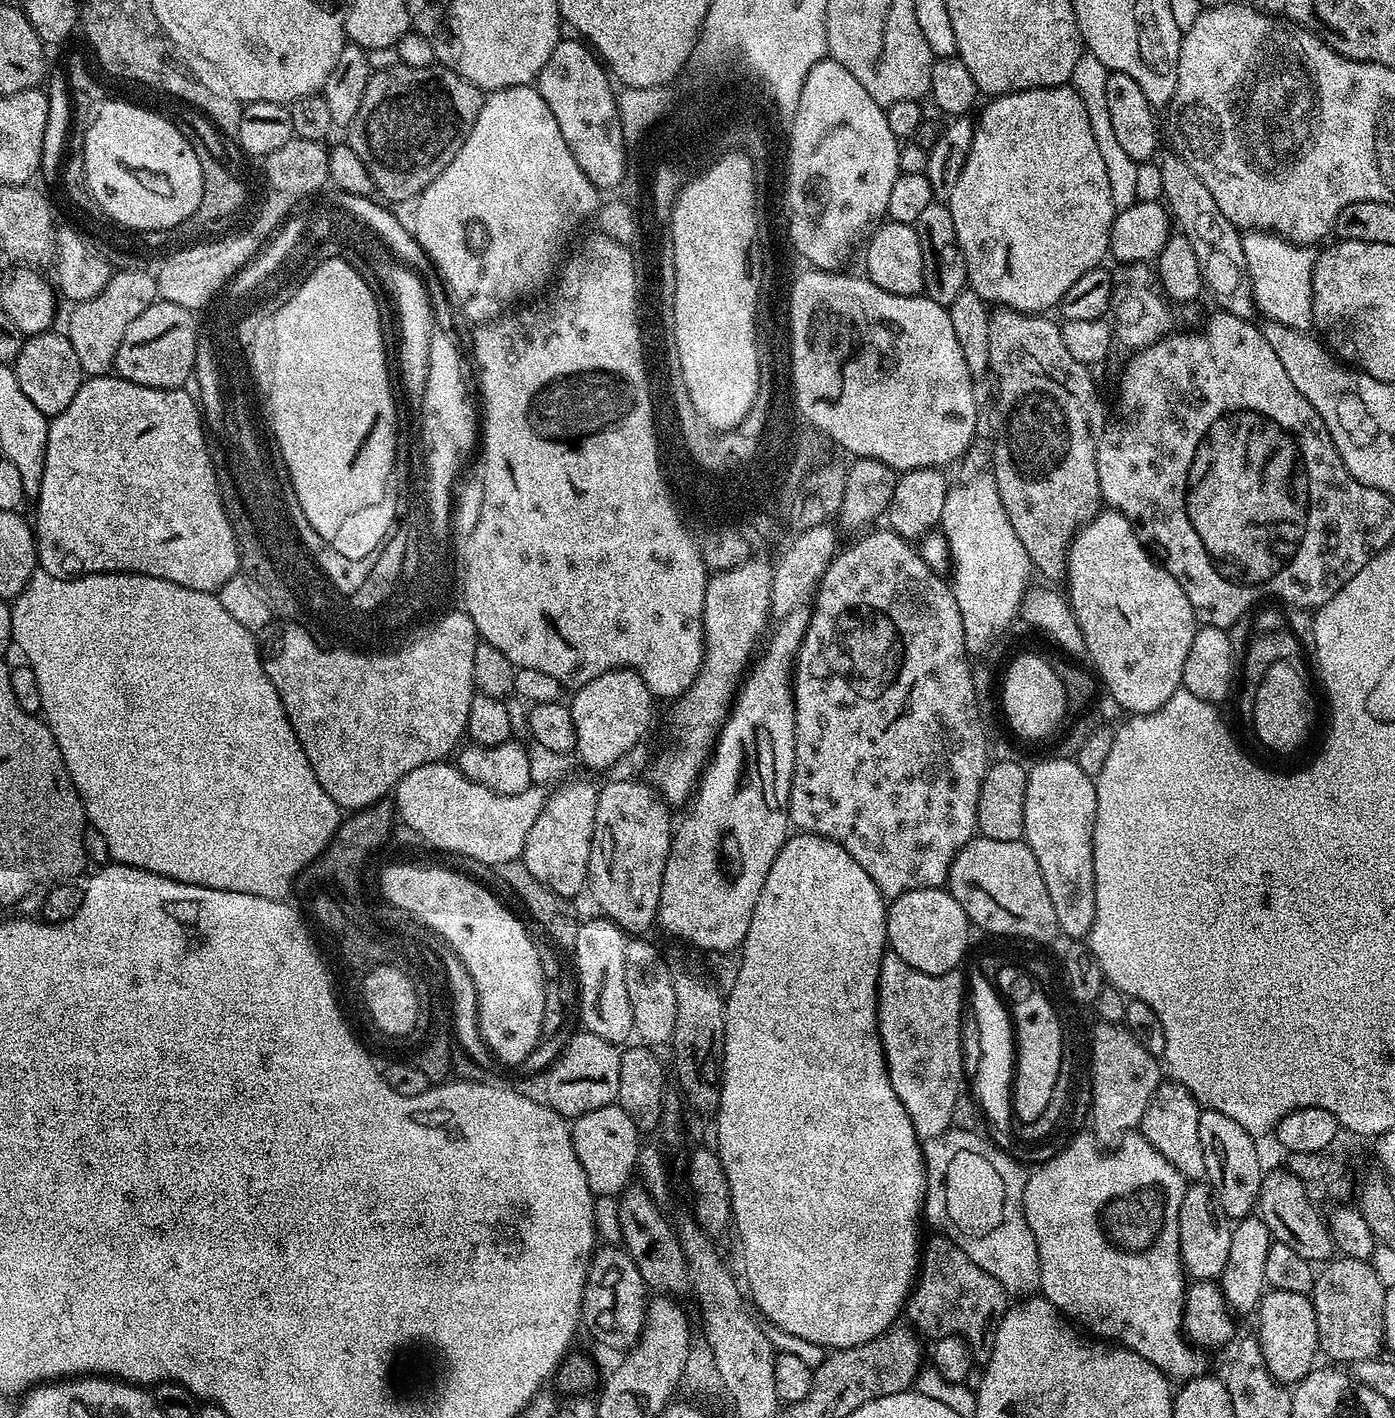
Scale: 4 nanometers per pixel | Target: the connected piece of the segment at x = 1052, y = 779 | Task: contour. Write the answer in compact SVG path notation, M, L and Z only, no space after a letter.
M1051 758L1051 759L1052 759L1052 760L1040 760L1040 761L1038 761L1038 762L1037 762L1037 764L1036 764L1036 765L1034 765L1034 766L1033 766L1033 765L1031 765L1031 767L1029 767L1029 768L1028 768L1028 781L1027 781L1027 782L1026 782L1026 814L1025 814L1025 815L1024 815L1024 840L1025 840L1025 841L1026 841L1026 843L1027 843L1027 845L1028 845L1028 849L1030 849L1030 850L1031 850L1031 851L1032 851L1032 853L1033 853L1033 854L1034 854L1034 858L1035 858L1035 859L1036 859L1036 861L1037 861L1037 862L1038 862L1038 866L1039 866L1039 867L1040 867L1040 869L1041 869L1041 870L1042 870L1042 882L1046 882L1046 894L1050 894L1050 903L1051 903L1051 904L1053 904L1053 905L1054 905L1054 918L1058 918L1058 926L1059 926L1059 927L1060 927L1060 932L1061 932L1061 933L1063 933L1063 935L1065 935L1065 934L1066 934L1066 935L1068 935L1068 936L1069 936L1069 937L1068 937L1068 938L1067 938L1067 939L1068 939L1068 940L1069 940L1069 941L1072 941L1072 942L1080 942L1080 941L1083 941L1083 940L1084 940L1084 939L1085 939L1085 937L1087 937L1087 934L1088 934L1088 931L1089 931L1089 930L1091 930L1091 928L1092 928L1092 927L1093 927L1093 926L1094 926L1094 910L1095 910L1095 909L1096 909L1096 899L1095 899L1095 898L1094 898L1094 846L1093 846L1093 845L1092 845L1092 831L1093 831L1093 830L1094 830L1094 822L1095 822L1095 821L1096 821L1096 807L1097 807L1097 806L1098 806L1098 798L1097 798L1097 797L1096 797L1096 782L1095 782L1095 779L1093 779L1093 777L1091 777L1091 776L1088 776L1088 775L1086 775L1086 773L1084 773L1084 772L1083 772L1083 770L1082 770L1082 769L1081 769L1081 768L1080 768L1080 767L1078 767L1078 766L1077 766L1077 765L1076 765L1076 762L1075 762L1075 759L1072 759L1072 758Z

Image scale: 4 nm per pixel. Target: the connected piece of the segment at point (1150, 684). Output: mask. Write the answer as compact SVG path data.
M1101 510L1093 520L1088 521L1077 531L1072 538L1072 545L1068 548L1067 584L1066 599L1075 613L1076 622L1081 628L1082 638L1085 639L1084 652L1086 656L1092 659L1093 665L1091 664L1091 667L1094 669L1099 683L1103 685L1108 694L1113 695L1121 703L1125 713L1143 714L1145 712L1153 712L1161 708L1175 692L1181 691L1184 682L1186 654L1190 654L1190 642L1194 642L1198 621L1194 610L1190 606L1190 598L1186 598L1186 590L1182 590L1180 583L1165 570L1163 564L1154 559L1153 553L1149 551L1144 541L1140 539L1136 529L1132 527L1132 523L1124 515L1111 510Z

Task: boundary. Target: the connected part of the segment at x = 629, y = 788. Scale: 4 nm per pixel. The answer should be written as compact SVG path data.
M639 779L608 780L605 788L596 794L594 810L594 834L590 846L587 887L592 888L592 896L603 915L612 920L628 934L644 934L648 927L656 924L658 902L662 894L662 874L672 845L674 816L651 783L639 784Z

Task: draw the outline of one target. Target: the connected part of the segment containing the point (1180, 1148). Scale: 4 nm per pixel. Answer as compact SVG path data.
M1162 1082L1158 1090L1150 1098L1150 1106L1146 1106L1146 1114L1142 1114L1142 1122L1139 1126L1140 1135L1184 1175L1185 1181L1203 1181L1205 1179L1206 1158L1202 1158L1202 1142L1198 1142L1198 1118L1202 1106L1186 1090L1186 1086L1175 1082Z

